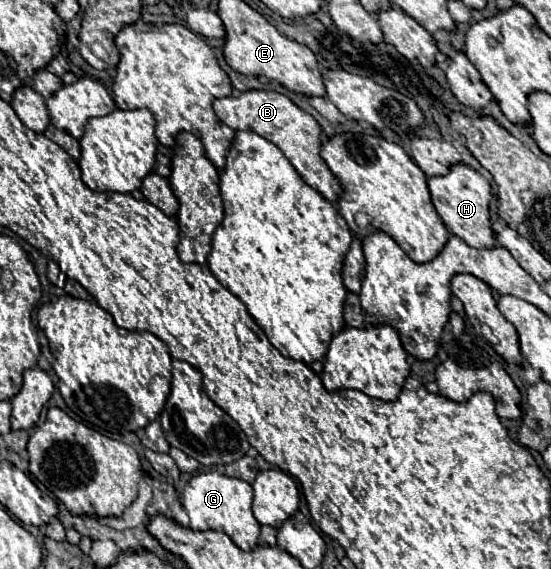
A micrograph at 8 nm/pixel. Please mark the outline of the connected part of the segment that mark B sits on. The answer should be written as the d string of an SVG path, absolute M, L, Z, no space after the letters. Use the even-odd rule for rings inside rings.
M246 90L240 96L216 98L212 106L216 116L232 130L252 130L262 138L270 140L272 144L276 144L282 150L282 154L290 160L290 164L296 168L296 172L304 178L306 184L316 188L326 200L336 202L342 188L334 178L334 174L330 172L330 168L326 166L326 162L320 158L322 128L310 114L298 108L288 96L272 90Z

